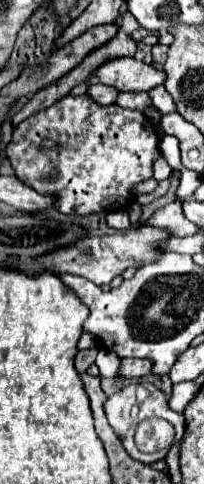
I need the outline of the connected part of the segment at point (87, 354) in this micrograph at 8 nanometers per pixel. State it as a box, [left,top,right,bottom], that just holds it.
[75,347,97,373]

